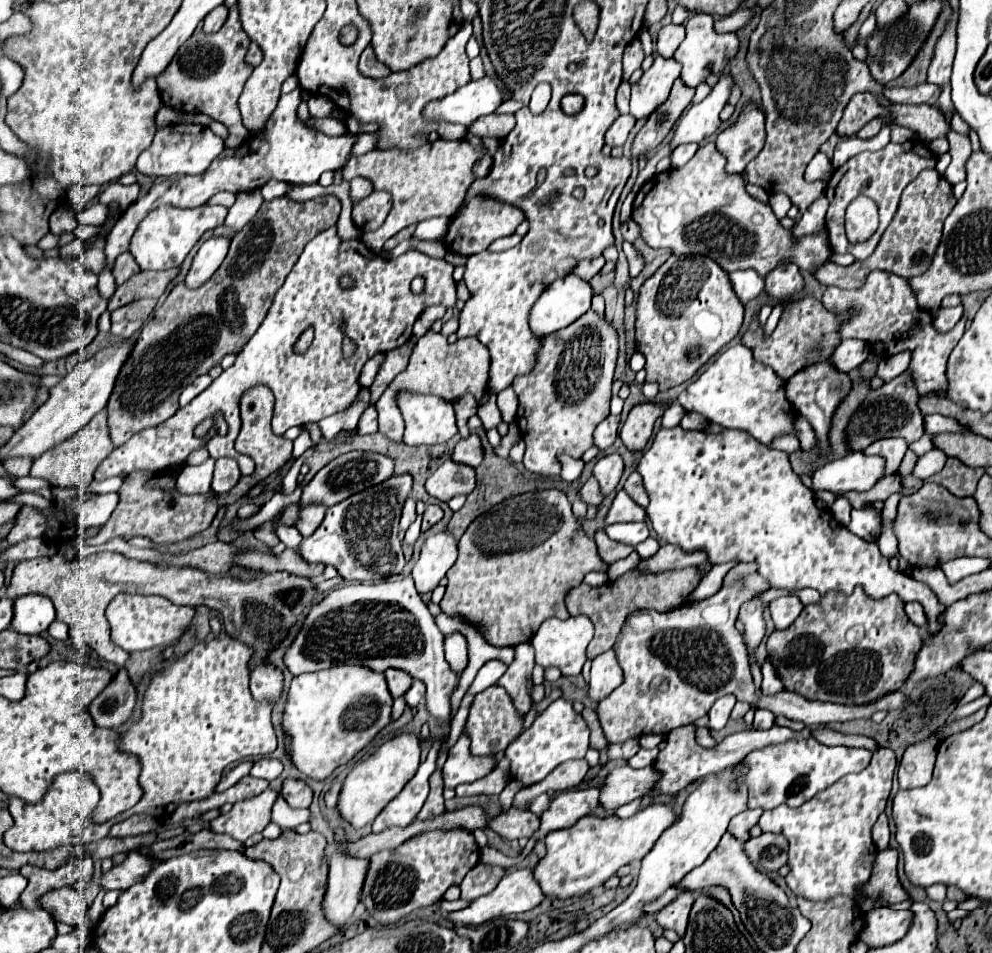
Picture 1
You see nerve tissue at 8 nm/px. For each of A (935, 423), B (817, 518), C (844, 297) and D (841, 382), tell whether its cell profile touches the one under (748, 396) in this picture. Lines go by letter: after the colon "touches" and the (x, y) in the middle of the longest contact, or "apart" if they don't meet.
A: apart
B: touches (749, 434)
C: apart
D: touches (789, 399)

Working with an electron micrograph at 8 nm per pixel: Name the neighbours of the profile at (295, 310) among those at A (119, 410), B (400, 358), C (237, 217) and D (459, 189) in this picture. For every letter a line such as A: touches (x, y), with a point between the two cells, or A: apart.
A: touches (281, 285)
B: touches (396, 346)
C: apart
D: touches (367, 247)

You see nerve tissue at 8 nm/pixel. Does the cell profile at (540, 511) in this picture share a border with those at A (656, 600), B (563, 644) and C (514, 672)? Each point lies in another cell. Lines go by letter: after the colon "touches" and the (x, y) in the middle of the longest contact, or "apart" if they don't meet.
A: touches (566, 596)
B: touches (548, 618)
C: touches (521, 643)

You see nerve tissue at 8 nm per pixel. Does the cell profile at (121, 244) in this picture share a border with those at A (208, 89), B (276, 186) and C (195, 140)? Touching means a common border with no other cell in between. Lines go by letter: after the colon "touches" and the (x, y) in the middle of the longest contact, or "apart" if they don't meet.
A: touches (239, 145)
B: touches (274, 178)
C: touches (200, 172)

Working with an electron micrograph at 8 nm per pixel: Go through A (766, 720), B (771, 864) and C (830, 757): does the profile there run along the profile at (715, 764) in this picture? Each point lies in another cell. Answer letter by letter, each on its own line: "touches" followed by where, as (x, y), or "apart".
A: touches (763, 729)
B: apart
C: touches (772, 744)

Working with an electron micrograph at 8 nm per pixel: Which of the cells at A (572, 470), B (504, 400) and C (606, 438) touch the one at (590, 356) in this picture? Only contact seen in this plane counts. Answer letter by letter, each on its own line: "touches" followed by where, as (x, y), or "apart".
A: touches (561, 461)
B: touches (517, 400)
C: touches (595, 429)

